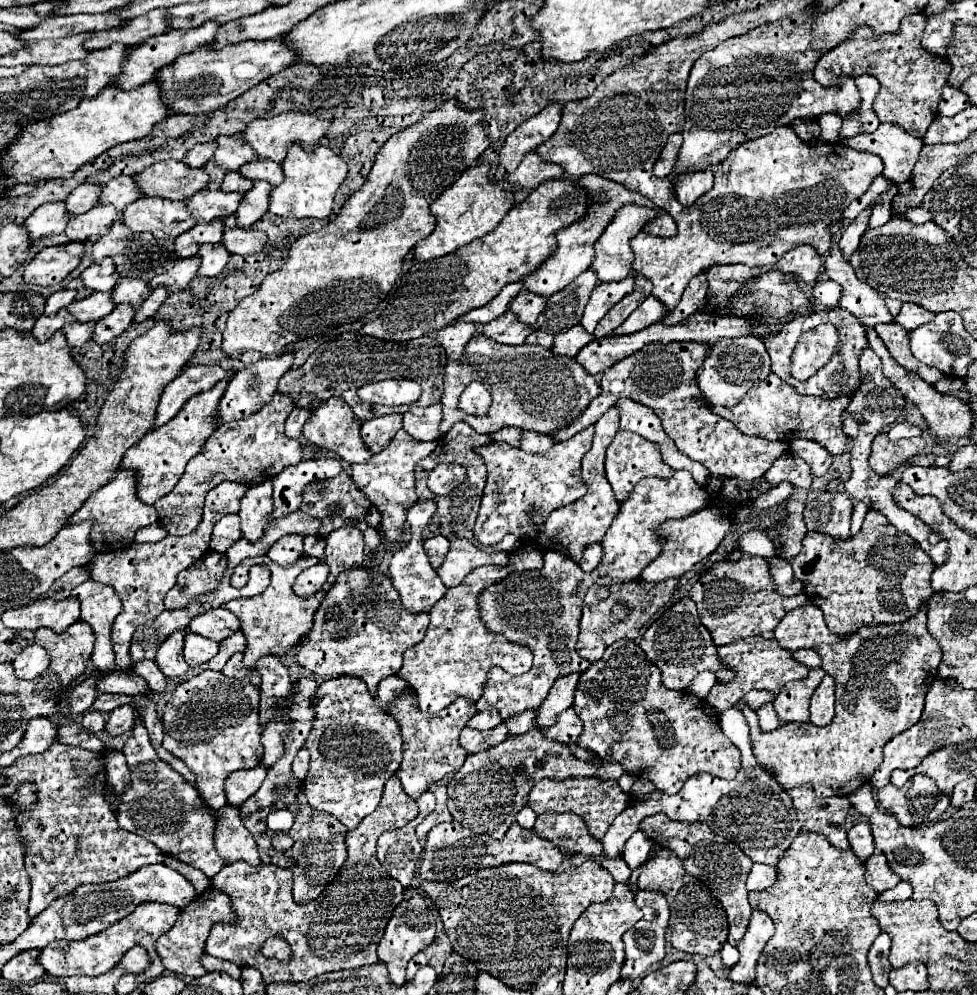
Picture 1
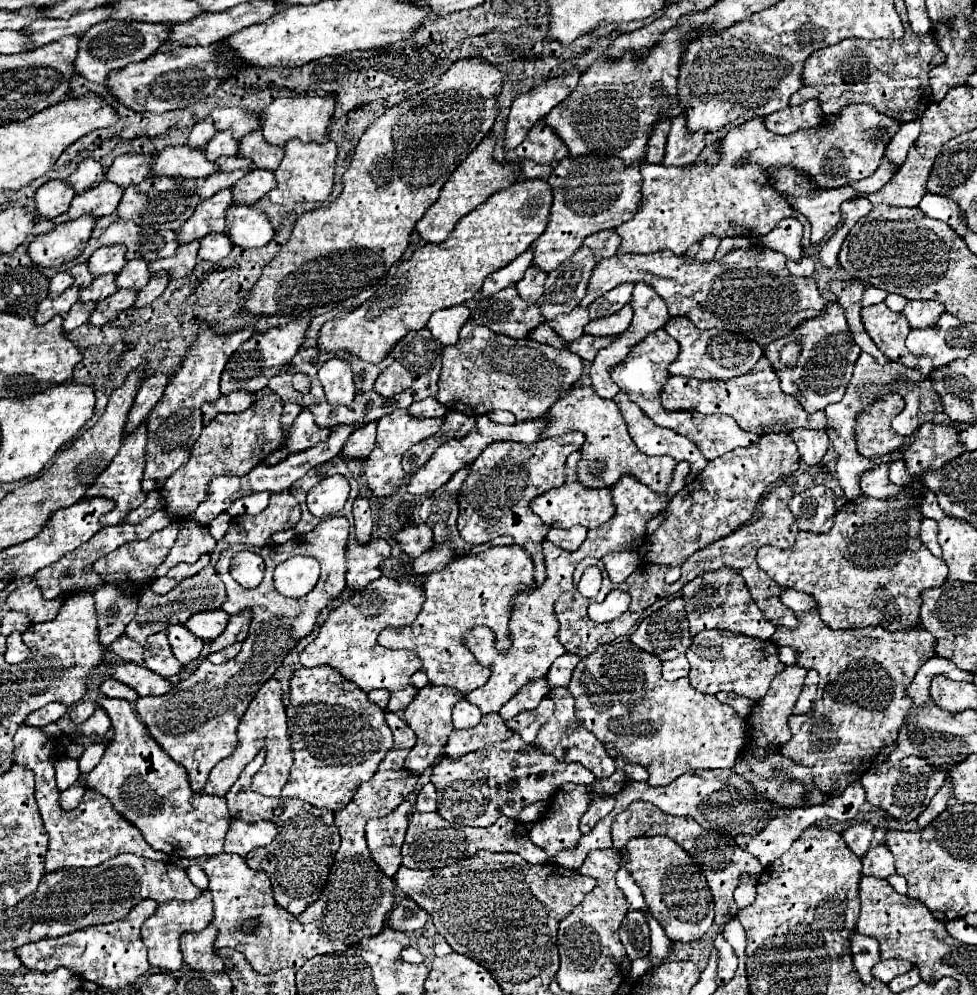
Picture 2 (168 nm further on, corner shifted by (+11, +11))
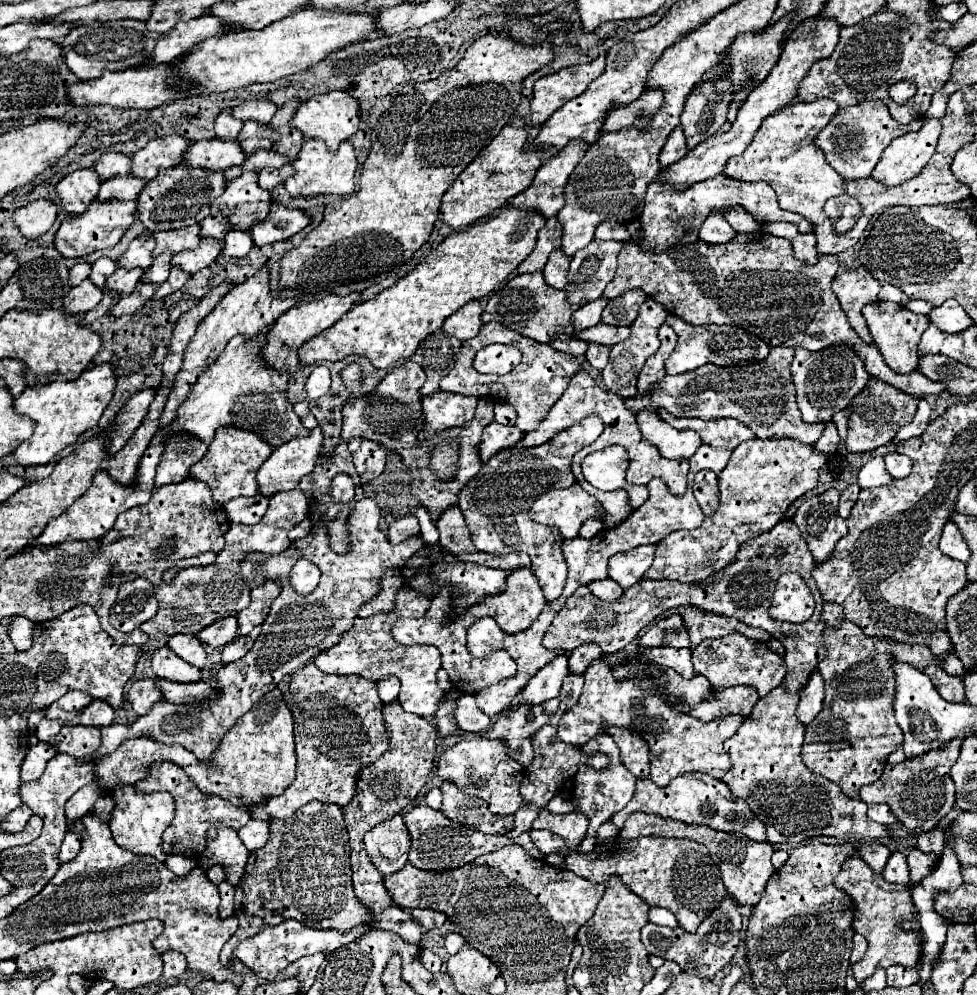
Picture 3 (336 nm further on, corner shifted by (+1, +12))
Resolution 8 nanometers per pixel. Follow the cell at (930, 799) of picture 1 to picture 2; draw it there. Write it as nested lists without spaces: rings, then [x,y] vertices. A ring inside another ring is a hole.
[[[904,757],[896,765],[882,763],[866,771],[860,779],[866,791],[866,801],[886,811],[890,817],[894,817],[900,823],[916,819],[928,807],[928,803],[932,801],[932,797],[936,795],[936,791],[942,787],[944,781],[946,773],[932,769],[932,765],[928,765],[928,761],[924,761],[922,757]]]

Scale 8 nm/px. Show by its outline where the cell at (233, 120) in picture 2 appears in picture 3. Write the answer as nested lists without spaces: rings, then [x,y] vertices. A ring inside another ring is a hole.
[[[260,100],[260,102],[244,102],[242,106],[236,106],[236,108],[230,108],[232,116],[238,118],[238,120],[254,120],[258,124],[268,124],[272,120],[272,116],[276,114],[278,106],[272,104],[272,102],[266,102],[266,100]]]

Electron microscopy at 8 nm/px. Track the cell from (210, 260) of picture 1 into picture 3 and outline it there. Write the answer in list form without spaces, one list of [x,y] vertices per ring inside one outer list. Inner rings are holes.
[[[232,230],[232,232],[228,232],[222,242],[224,242],[222,254],[224,256],[232,256],[232,258],[246,256],[250,252],[250,248],[254,246],[250,232],[244,232],[244,230]]]

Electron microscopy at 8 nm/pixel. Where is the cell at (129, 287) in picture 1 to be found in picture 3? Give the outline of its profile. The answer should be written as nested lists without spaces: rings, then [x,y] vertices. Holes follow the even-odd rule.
[[[162,252],[154,258],[152,266],[142,274],[140,282],[154,282],[154,284],[162,284],[166,278],[168,278],[168,272],[170,272],[170,258],[172,254],[170,252]]]

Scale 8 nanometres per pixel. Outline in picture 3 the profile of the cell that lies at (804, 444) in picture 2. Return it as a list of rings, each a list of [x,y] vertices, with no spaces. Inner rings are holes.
[[[828,422],[826,428],[824,428],[824,432],[822,432],[822,436],[820,436],[820,440],[814,442],[812,446],[818,452],[822,452],[822,454],[834,454],[836,452],[836,446],[838,446],[838,440],[840,440],[838,438],[838,430],[834,428],[832,422]]]

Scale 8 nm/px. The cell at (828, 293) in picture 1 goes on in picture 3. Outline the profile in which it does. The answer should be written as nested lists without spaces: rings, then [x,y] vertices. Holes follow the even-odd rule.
[[[798,234],[796,242],[792,242],[792,246],[794,246],[794,256],[798,260],[802,260],[802,262],[806,262],[810,266],[818,264],[820,254],[816,250],[816,238],[814,238],[814,234]]]

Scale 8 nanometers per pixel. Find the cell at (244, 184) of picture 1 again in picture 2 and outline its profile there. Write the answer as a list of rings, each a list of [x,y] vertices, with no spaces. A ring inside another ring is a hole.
[[[234,155],[234,157],[220,157],[218,159],[218,167],[220,169],[224,169],[224,171],[232,171],[232,169],[242,169],[242,167],[248,167],[252,161],[248,161],[248,157],[238,157],[238,155]]]

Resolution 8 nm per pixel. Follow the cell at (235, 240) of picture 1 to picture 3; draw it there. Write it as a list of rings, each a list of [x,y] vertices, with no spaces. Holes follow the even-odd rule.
[[[280,204],[270,206],[270,214],[262,224],[250,228],[256,246],[266,246],[278,240],[286,240],[310,224],[310,216],[296,208],[286,208]]]

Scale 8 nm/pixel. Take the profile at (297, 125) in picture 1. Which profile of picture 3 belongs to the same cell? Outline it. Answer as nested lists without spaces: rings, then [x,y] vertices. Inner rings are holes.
[[[328,92],[322,96],[312,96],[310,100],[302,102],[296,114],[290,120],[290,126],[300,130],[304,138],[320,138],[326,142],[328,152],[336,152],[338,144],[348,140],[358,130],[358,102],[348,92]]]

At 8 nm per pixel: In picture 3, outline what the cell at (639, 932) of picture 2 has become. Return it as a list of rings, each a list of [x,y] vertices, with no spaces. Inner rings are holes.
[[[728,896],[698,926],[696,934],[684,932],[682,928],[670,930],[670,928],[664,928],[664,926],[654,926],[652,922],[648,922],[640,930],[640,940],[646,946],[648,954],[654,954],[654,956],[660,956],[660,958],[666,958],[666,960],[674,960],[674,962],[680,964],[682,970],[690,970],[692,974],[696,974],[700,978],[712,978],[714,974],[718,974],[732,960],[740,938],[742,938],[742,914],[740,914],[738,906]]]

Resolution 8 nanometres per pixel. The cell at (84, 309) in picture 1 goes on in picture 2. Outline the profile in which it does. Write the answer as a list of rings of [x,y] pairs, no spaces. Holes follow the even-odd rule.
[[[100,275],[92,281],[90,287],[80,289],[80,301],[102,301],[116,293],[116,275]]]

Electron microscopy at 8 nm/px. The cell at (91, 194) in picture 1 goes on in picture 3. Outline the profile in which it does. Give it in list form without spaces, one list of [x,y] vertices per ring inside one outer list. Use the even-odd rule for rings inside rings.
[[[104,154],[94,164],[94,170],[98,172],[100,182],[110,180],[114,176],[126,176],[130,172],[130,156],[126,156],[126,154]]]

